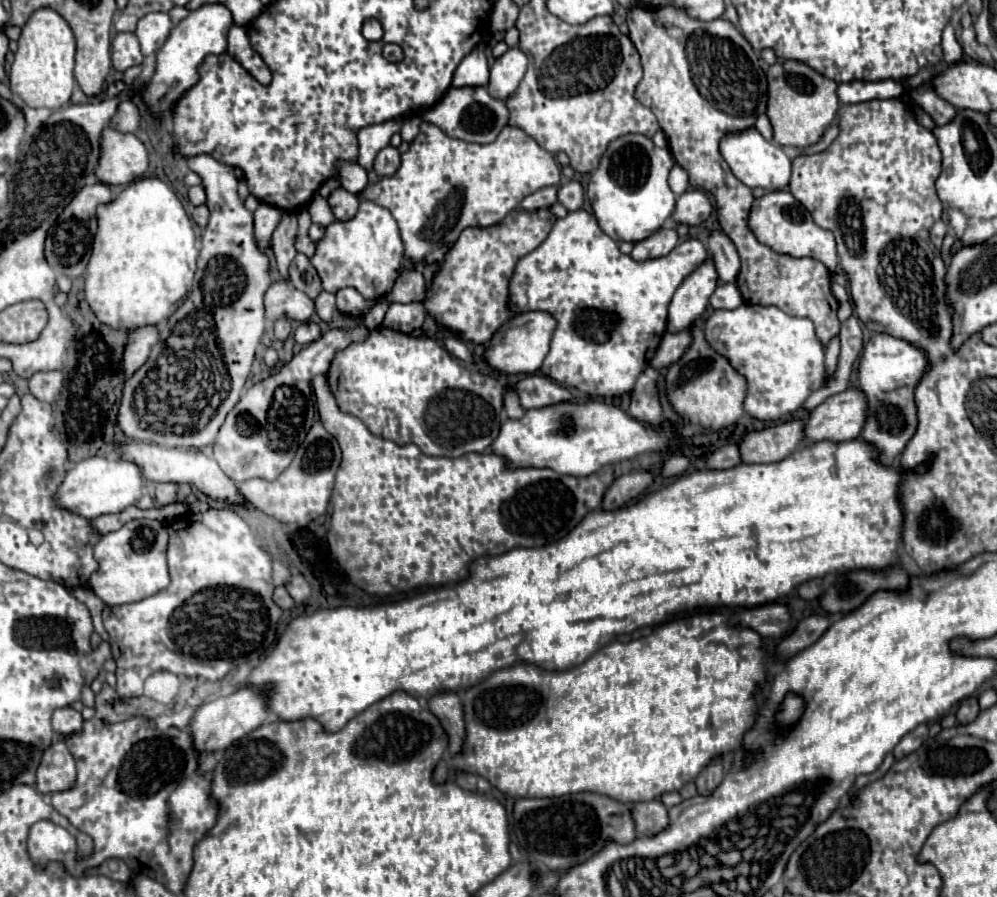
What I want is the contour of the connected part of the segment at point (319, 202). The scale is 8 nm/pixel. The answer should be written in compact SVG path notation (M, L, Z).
M318 193L314 195L314 199L312 199L310 205L308 205L308 213L310 213L312 219L320 219L320 221L316 221L316 223L324 223L324 225L328 223L326 219L334 219L334 213L332 213L328 201L326 201L324 197L320 197Z

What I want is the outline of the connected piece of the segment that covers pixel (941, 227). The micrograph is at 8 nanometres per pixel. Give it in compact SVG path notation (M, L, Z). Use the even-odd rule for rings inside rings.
M936 221L936 223L932 225L932 229L930 229L930 239L932 239L932 243L934 243L938 249L942 247L942 239L944 239L946 231L948 231L948 227L946 227L944 221Z

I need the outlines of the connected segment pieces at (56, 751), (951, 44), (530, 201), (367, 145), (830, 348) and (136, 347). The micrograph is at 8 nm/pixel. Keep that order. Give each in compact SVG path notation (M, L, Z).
M56 741L46 749L44 761L40 763L40 769L36 775L38 775L36 789L44 795L66 791L76 785L74 757L70 755L64 741Z
M948 25L944 29L944 35L942 35L942 49L944 49L944 61L948 65L954 65L962 59L962 45L956 41L956 33L954 33L954 27Z
M552 185L552 187L544 187L544 189L538 189L536 193L528 195L524 201L522 201L522 209L524 211L536 211L536 209L548 209L550 205L556 203L556 193L558 193L558 187Z
M396 119L396 121L386 121L386 123L380 123L380 125L364 127L358 133L358 141L360 141L360 157L358 157L358 163L366 171L372 169L376 155L380 153L380 149L384 149L390 143L390 137L396 131L400 131L400 127L402 127L402 119Z
M832 337L826 345L826 361L828 361L828 379L832 377L834 373L834 367L836 367L836 361L838 361L838 353L840 353L840 339L838 337Z
M140 327L140 329L132 331L128 349L124 351L124 373L128 377L146 363L148 353L156 345L156 341L158 341L156 327Z

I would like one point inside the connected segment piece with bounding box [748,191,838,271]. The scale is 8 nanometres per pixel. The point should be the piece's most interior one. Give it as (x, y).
(778, 220)

